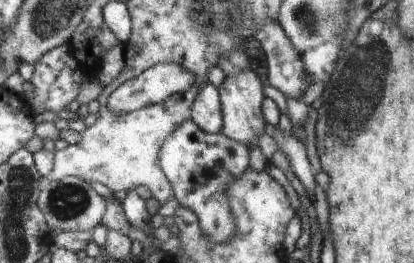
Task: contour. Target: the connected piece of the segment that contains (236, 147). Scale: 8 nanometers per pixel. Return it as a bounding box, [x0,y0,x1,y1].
[158,119,250,242]

